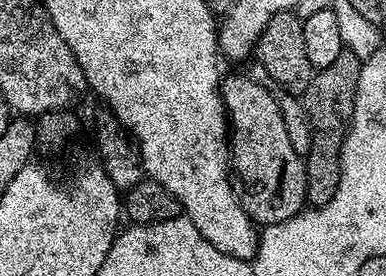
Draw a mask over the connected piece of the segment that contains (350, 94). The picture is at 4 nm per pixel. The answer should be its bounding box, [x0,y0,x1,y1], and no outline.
[300,48,363,206]

